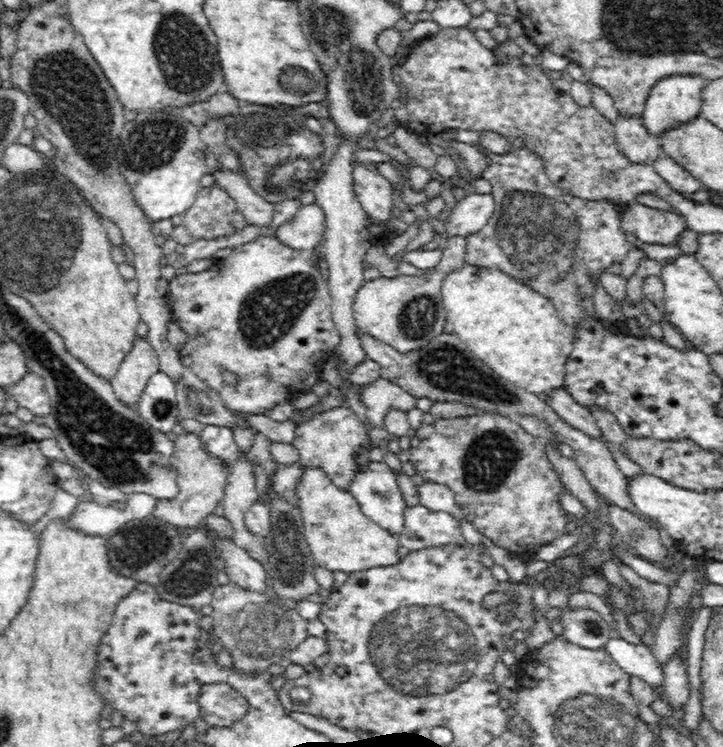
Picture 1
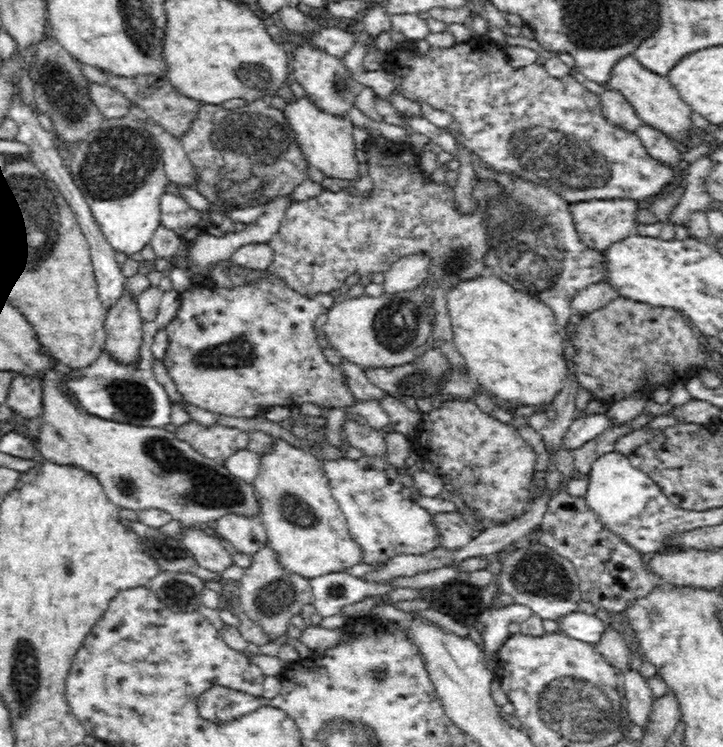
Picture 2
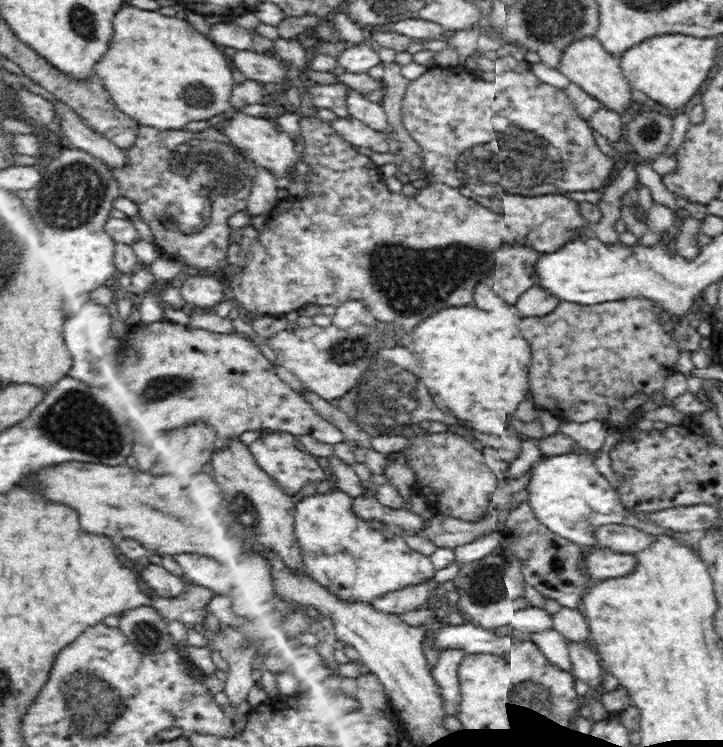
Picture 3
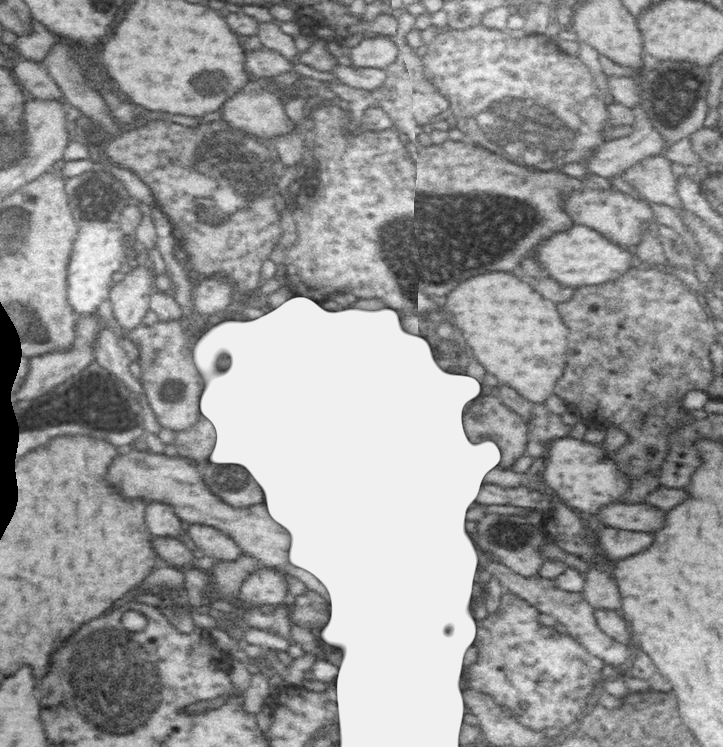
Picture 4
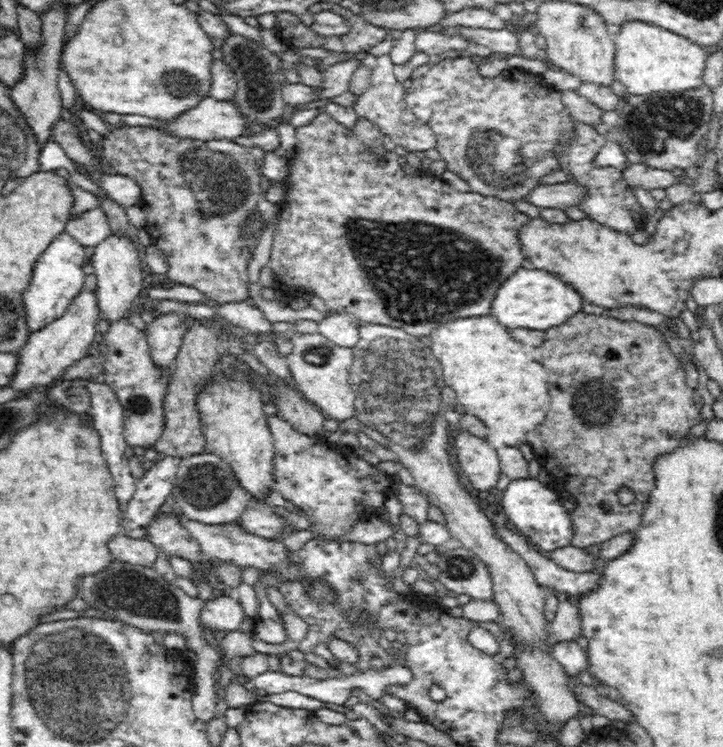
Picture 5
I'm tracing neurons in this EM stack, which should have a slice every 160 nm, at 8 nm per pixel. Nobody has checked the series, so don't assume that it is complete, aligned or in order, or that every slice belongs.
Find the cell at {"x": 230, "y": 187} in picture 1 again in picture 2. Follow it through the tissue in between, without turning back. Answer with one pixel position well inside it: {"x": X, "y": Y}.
{"x": 178, "y": 169}

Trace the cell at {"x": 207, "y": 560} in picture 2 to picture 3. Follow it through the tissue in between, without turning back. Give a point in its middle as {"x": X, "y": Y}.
{"x": 163, "y": 582}

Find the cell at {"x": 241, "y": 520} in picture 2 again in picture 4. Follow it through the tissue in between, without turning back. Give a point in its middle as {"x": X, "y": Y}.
{"x": 212, "y": 543}

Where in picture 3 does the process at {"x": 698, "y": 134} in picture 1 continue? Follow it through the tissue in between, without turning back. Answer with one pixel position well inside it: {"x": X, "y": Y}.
{"x": 584, "y": 62}

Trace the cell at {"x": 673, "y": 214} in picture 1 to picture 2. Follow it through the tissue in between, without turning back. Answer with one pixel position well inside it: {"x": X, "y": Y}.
{"x": 599, "y": 223}

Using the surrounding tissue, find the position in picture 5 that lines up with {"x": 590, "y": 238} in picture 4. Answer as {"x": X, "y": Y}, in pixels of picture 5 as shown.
{"x": 567, "y": 277}

